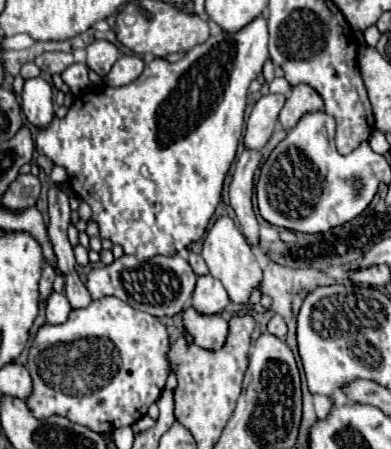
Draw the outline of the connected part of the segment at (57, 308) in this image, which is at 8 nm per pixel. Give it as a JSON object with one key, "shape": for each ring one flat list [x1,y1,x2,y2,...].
{"shape":[[52,293,52,295,50,295,50,299,48,299,48,303,46,303,48,323,52,323,52,325,64,323,64,321,68,319,70,311,72,311,72,307,70,307,66,295,62,295,62,293]]}

